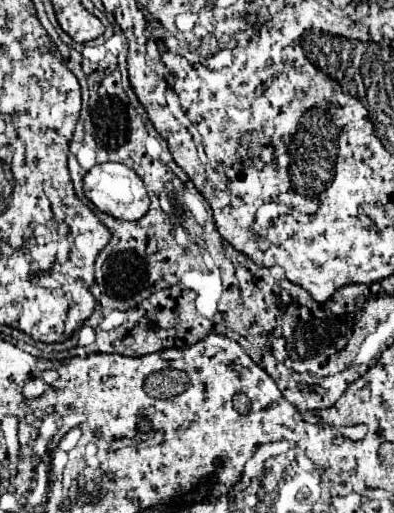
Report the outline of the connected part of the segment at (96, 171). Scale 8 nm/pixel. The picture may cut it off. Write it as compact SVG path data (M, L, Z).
M105 162L93 166L83 178L83 192L89 202L93 202L101 212L117 218L117 220L139 220L149 210L147 188L141 178L121 162Z

